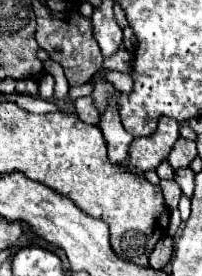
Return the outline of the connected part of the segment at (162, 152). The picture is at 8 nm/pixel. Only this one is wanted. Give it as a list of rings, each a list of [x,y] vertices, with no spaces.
[[[162,116],[158,120],[158,128],[148,138],[134,138],[130,144],[130,164],[138,170],[154,170],[164,158],[168,158],[174,142],[178,140],[178,122]]]

